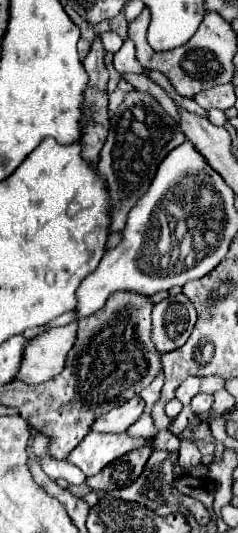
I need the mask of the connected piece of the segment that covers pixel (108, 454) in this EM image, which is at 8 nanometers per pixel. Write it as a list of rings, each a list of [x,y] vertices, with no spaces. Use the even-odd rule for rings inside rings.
[[[88,432],[84,440],[68,454],[68,462],[78,466],[86,476],[98,474],[112,460],[138,450],[138,448],[154,448],[152,438],[132,438],[128,434],[100,434]]]

